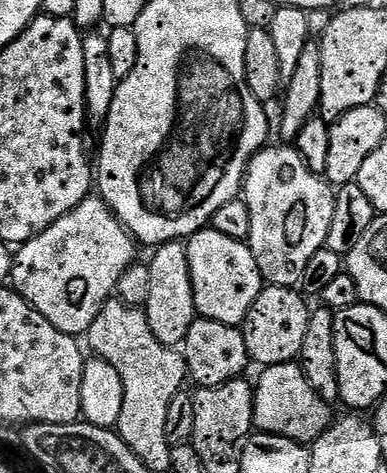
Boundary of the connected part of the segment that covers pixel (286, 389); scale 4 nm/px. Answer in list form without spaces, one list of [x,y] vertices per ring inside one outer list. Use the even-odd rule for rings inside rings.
[[[286,362],[262,371],[255,391],[255,426],[265,434],[283,434],[295,442],[310,444],[327,431],[332,407],[316,392],[302,366]]]

